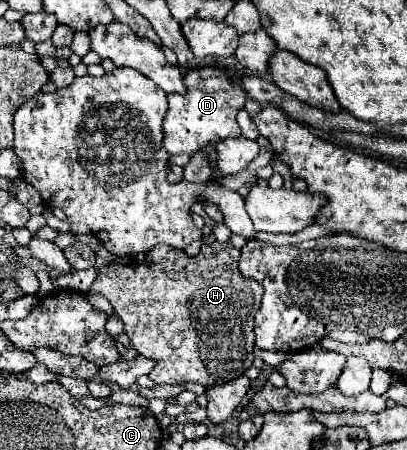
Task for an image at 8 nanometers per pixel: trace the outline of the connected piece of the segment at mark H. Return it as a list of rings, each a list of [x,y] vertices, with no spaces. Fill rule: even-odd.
[[[158,244],[148,252],[150,264],[104,264],[98,268],[98,276],[90,286],[90,294],[102,294],[108,298],[116,314],[126,324],[126,334],[134,348],[140,354],[156,360],[156,368],[148,374],[156,384],[198,382],[206,388],[214,384],[226,384],[242,376],[244,370],[252,366],[252,328],[262,300],[260,284],[256,284],[256,280],[246,280],[238,272],[238,258],[240,250],[232,244],[204,244],[198,256],[188,256],[182,250]]]

